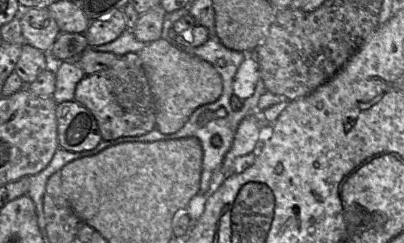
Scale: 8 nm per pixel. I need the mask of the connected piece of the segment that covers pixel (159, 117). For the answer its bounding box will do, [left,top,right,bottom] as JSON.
[138,38,223,134]

